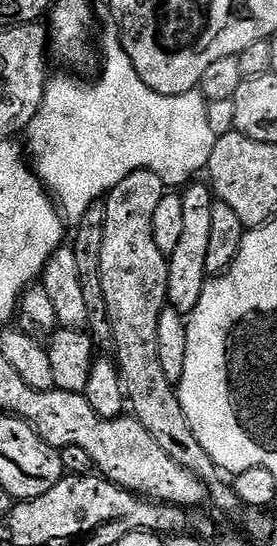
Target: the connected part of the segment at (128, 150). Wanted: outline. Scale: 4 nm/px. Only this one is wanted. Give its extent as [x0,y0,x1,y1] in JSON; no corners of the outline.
[25,22,217,222]

